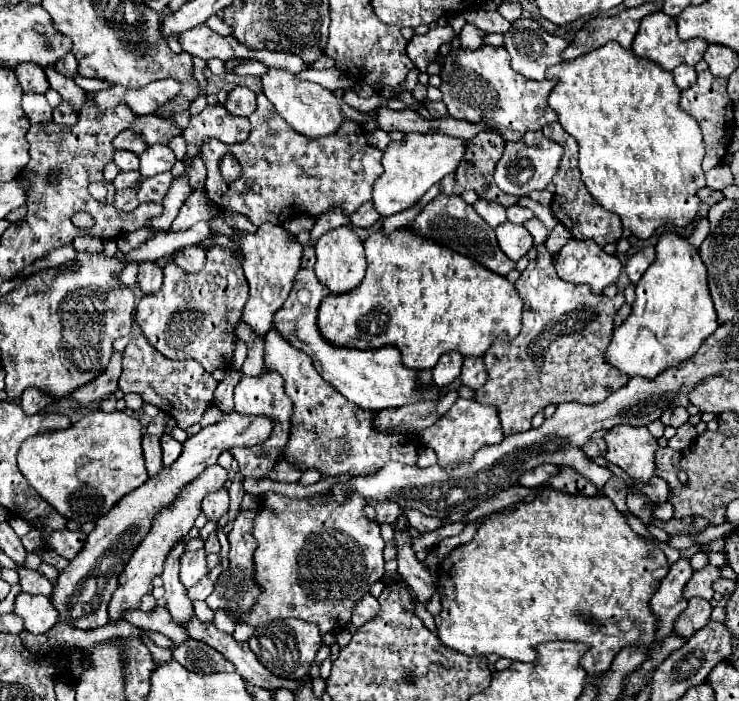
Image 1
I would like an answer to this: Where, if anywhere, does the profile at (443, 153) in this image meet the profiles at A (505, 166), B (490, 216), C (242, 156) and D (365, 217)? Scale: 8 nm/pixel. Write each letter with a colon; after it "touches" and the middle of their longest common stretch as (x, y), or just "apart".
A: apart
B: apart
C: touches (378, 176)
D: touches (376, 209)

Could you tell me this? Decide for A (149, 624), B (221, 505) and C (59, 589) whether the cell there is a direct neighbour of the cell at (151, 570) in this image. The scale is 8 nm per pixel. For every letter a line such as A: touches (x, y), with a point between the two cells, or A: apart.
A: touches (128, 611)
B: touches (205, 495)
C: touches (148, 533)

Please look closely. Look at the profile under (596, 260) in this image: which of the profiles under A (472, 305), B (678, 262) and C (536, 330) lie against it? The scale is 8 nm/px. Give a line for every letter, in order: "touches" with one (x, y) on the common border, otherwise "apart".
A: apart
B: apart
C: touches (574, 283)

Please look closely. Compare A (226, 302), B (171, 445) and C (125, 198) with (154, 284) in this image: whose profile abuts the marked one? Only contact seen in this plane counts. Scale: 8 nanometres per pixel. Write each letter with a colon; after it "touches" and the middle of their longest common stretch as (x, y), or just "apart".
A: touches (161, 283)
B: apart
C: apart

